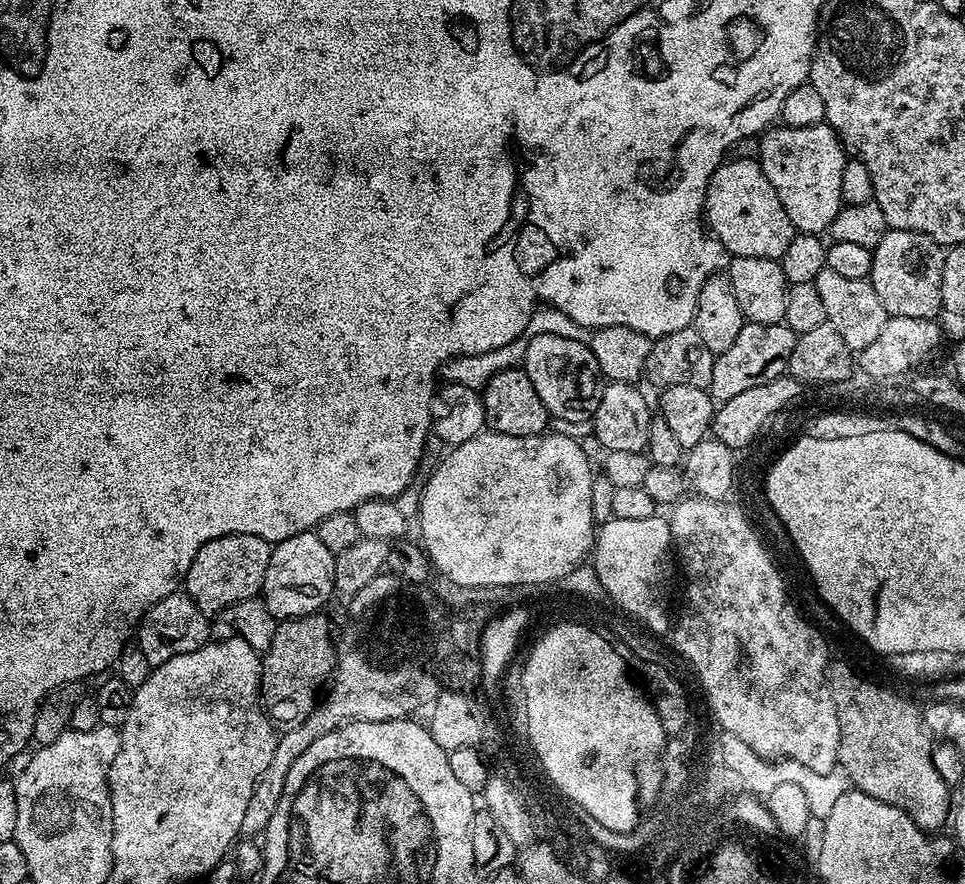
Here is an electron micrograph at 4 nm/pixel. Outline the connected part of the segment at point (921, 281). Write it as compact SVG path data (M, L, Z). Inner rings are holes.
M889 230L878 242L878 246L872 249L872 275L870 277L874 290L878 294L878 302L888 311L889 317L901 316L905 322L914 320L936 320L941 315L942 305L942 263L932 261L931 256L941 255L941 245L921 232L910 230Z

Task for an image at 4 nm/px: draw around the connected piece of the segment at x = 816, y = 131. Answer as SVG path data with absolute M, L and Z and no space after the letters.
M832 125L772 126L759 137L758 159L770 186L778 194L793 229L800 234L824 234L842 207L846 149Z

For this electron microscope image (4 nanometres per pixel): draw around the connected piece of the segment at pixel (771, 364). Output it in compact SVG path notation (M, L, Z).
M745 323L738 330L738 338L734 338L730 350L719 353L714 359L714 374L710 391L712 399L723 402L743 394L754 386L762 386L774 378L785 375L790 362L790 354L794 354L797 333L787 324L749 324Z

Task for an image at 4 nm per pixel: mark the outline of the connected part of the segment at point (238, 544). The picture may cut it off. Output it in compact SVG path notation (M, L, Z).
M226 534L222 538L214 538L203 544L194 554L194 562L190 562L190 570L184 575L183 591L206 614L215 614L226 606L250 600L261 595L266 578L266 566L270 566L270 554L273 545L254 534Z

